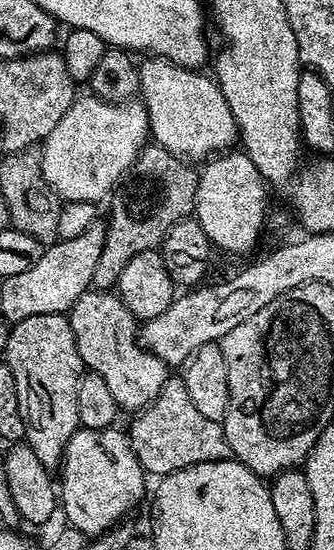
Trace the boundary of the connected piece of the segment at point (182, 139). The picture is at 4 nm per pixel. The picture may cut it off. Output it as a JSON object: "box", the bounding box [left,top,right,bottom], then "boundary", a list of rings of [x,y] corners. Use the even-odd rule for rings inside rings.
{"box":[138,56,239,164],"boundary":[[[147,56],[142,61],[138,63],[138,97],[141,99],[143,107],[147,109],[147,128],[154,145],[165,148],[178,158],[190,160],[195,164],[230,151],[234,147],[231,145],[236,145],[239,129],[233,120],[233,112],[229,108],[229,104],[225,104],[225,96],[221,92],[219,83],[210,73],[199,74],[203,72],[195,68],[173,64],[168,58]]]}

